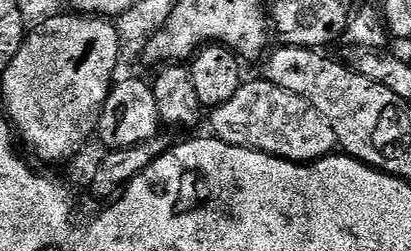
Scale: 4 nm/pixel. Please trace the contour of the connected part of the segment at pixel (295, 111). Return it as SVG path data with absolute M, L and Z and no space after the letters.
M265 78L247 79L219 108L209 113L210 128L217 139L232 146L256 150L264 154L292 160L296 164L312 164L323 160L338 148L336 130L328 126L328 118L300 94L288 94Z

